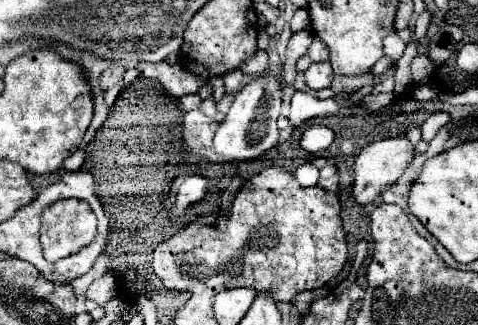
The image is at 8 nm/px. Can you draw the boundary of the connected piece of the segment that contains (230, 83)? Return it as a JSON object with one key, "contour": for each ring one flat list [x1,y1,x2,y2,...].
{"contour":[[236,69,236,71,230,71,226,75,226,93,236,93,240,89,240,83,242,83,242,71]]}

